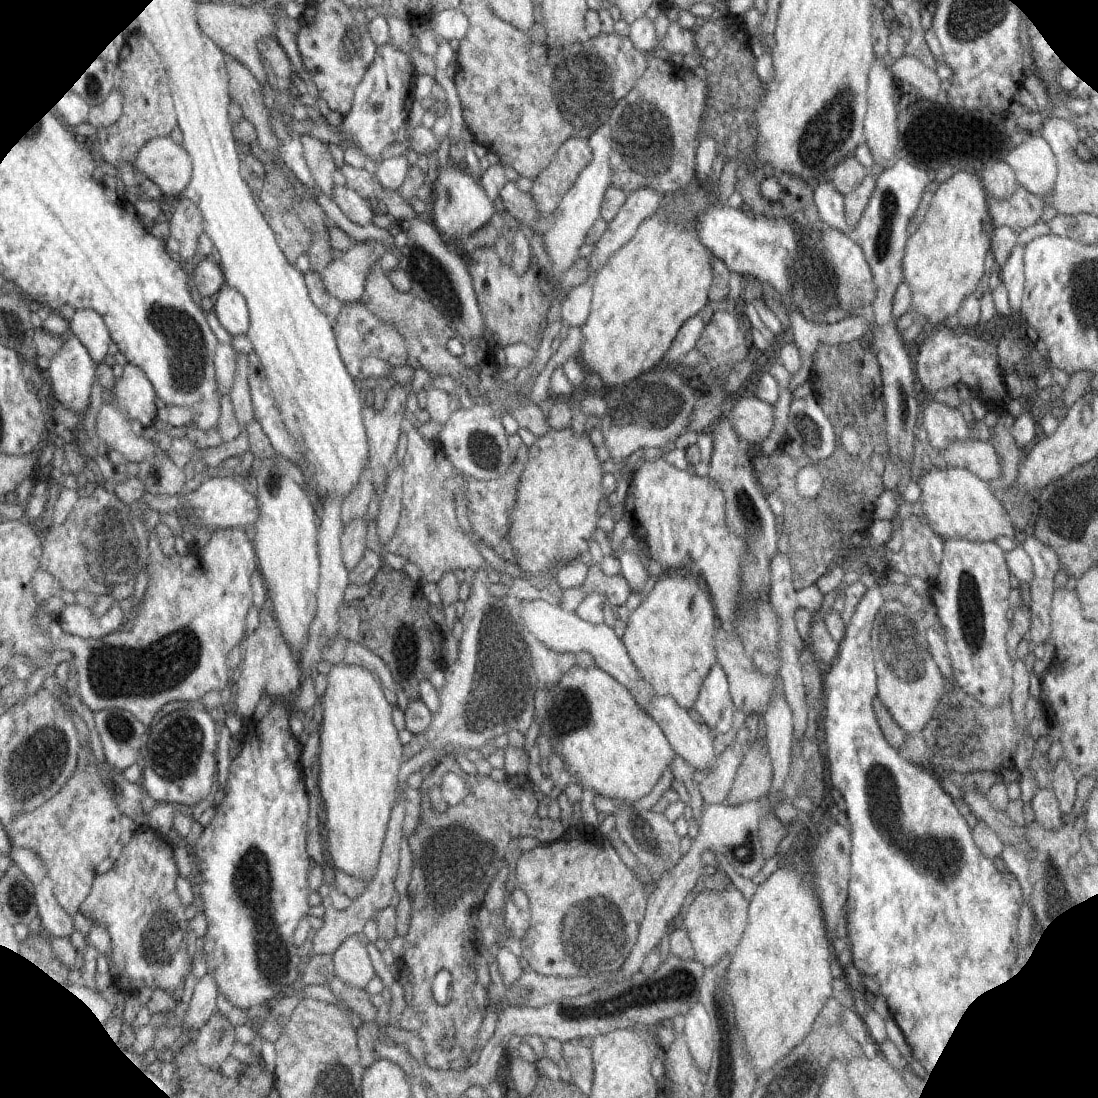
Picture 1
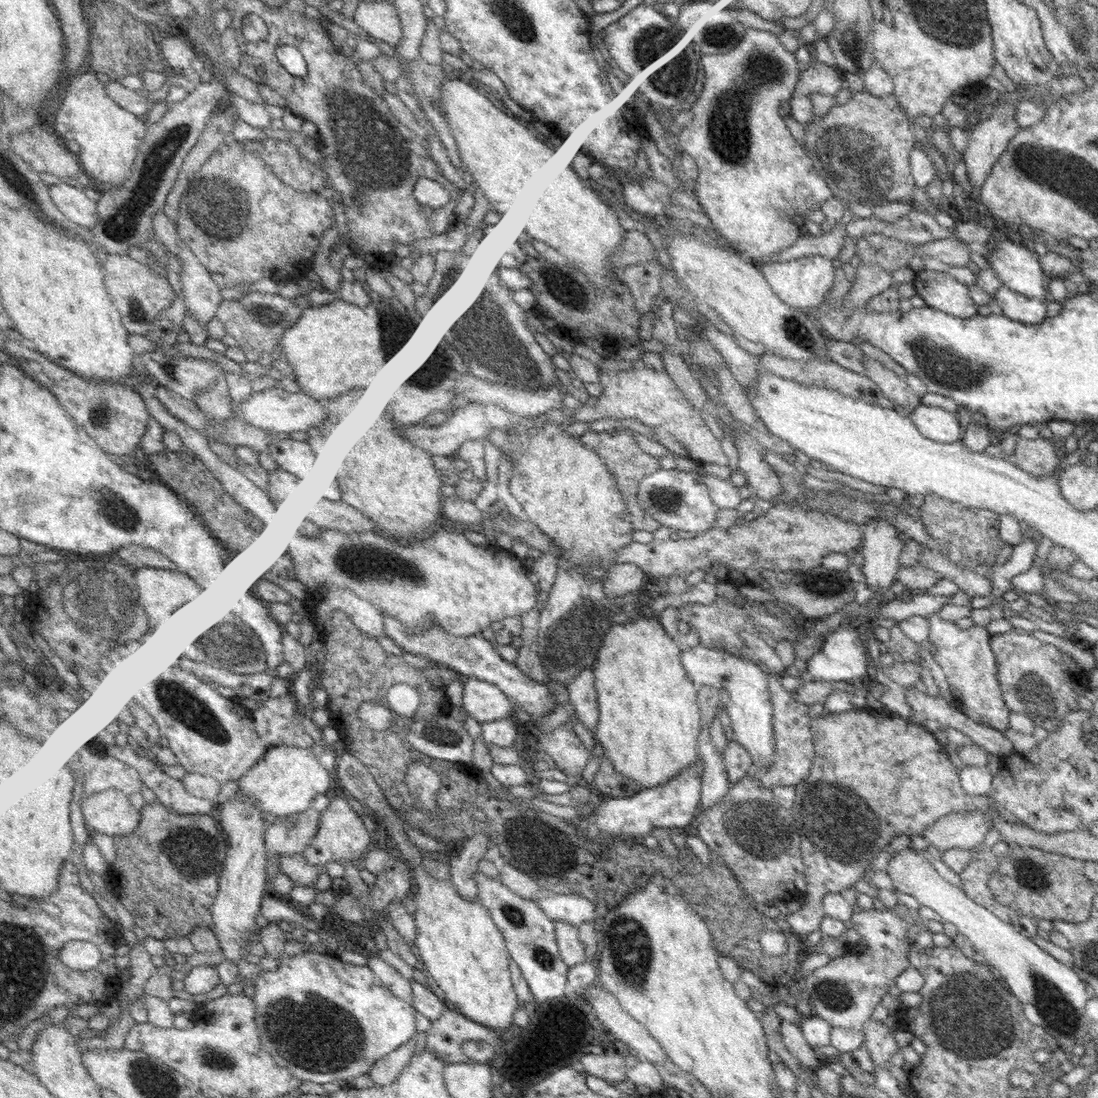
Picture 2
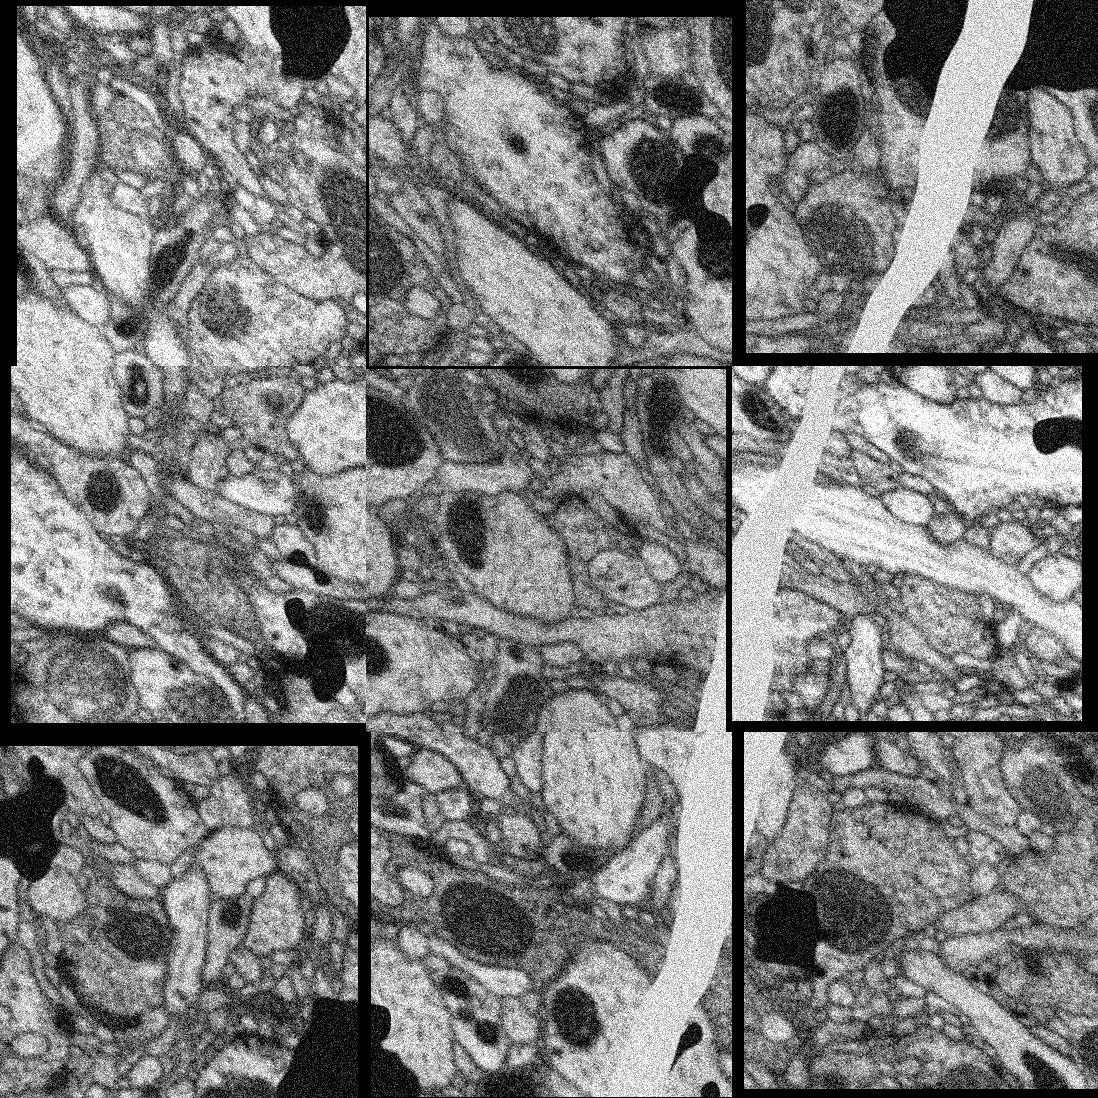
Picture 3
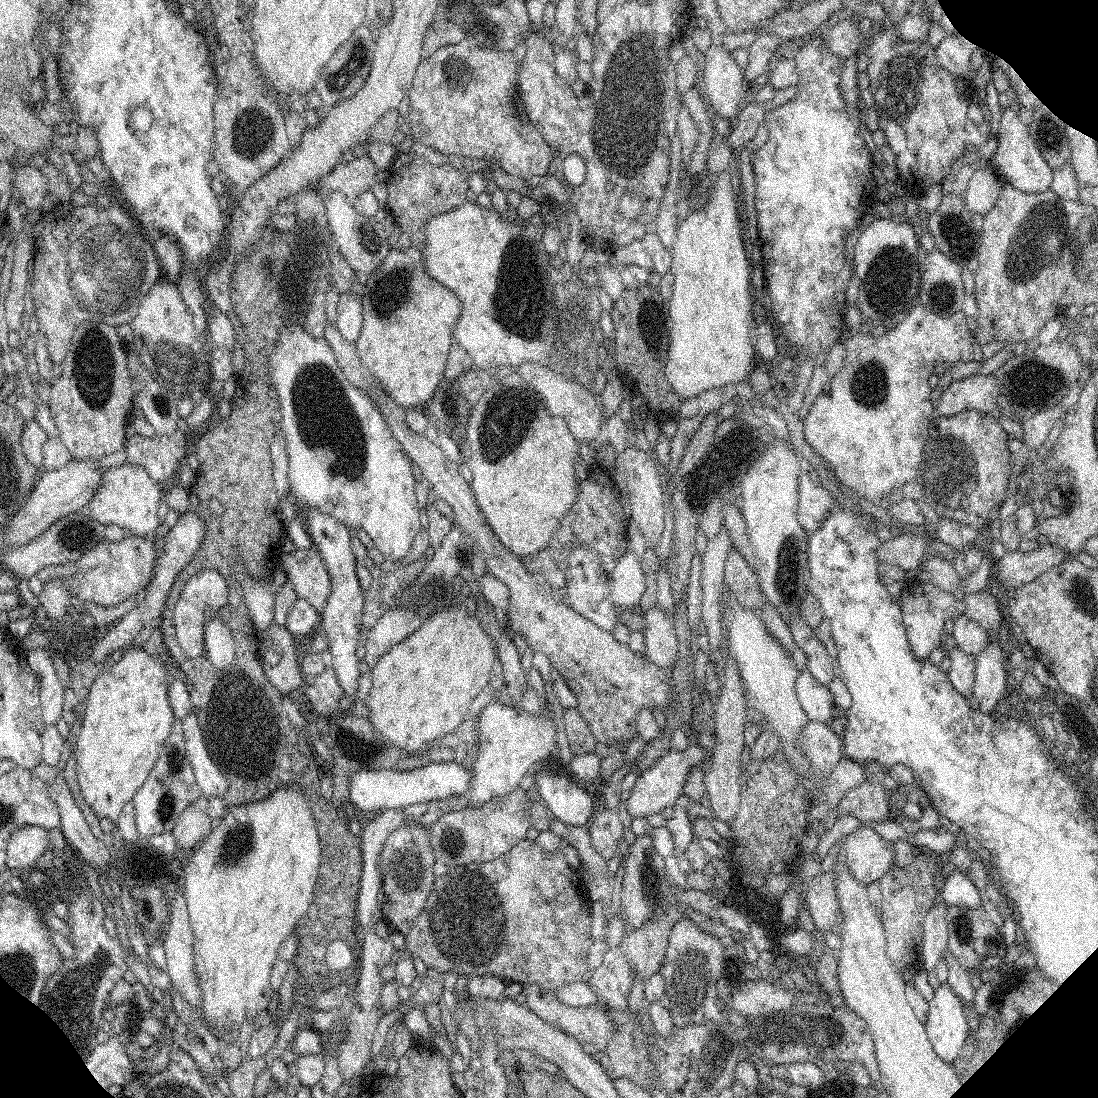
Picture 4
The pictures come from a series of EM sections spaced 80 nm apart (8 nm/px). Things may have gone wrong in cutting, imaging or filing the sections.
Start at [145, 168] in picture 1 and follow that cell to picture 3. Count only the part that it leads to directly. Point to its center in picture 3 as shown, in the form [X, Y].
[1055, 576]

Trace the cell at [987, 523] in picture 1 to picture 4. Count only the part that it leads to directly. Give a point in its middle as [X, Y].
[129, 497]

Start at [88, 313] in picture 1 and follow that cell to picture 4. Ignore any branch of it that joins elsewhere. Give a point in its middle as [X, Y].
[961, 675]

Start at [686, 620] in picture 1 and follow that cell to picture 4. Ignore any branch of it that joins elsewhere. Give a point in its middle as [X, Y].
[409, 317]

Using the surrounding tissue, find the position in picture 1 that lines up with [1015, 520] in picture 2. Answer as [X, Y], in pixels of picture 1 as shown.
[247, 187]

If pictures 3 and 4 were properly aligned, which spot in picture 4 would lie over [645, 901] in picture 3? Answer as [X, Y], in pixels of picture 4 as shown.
[366, 817]

